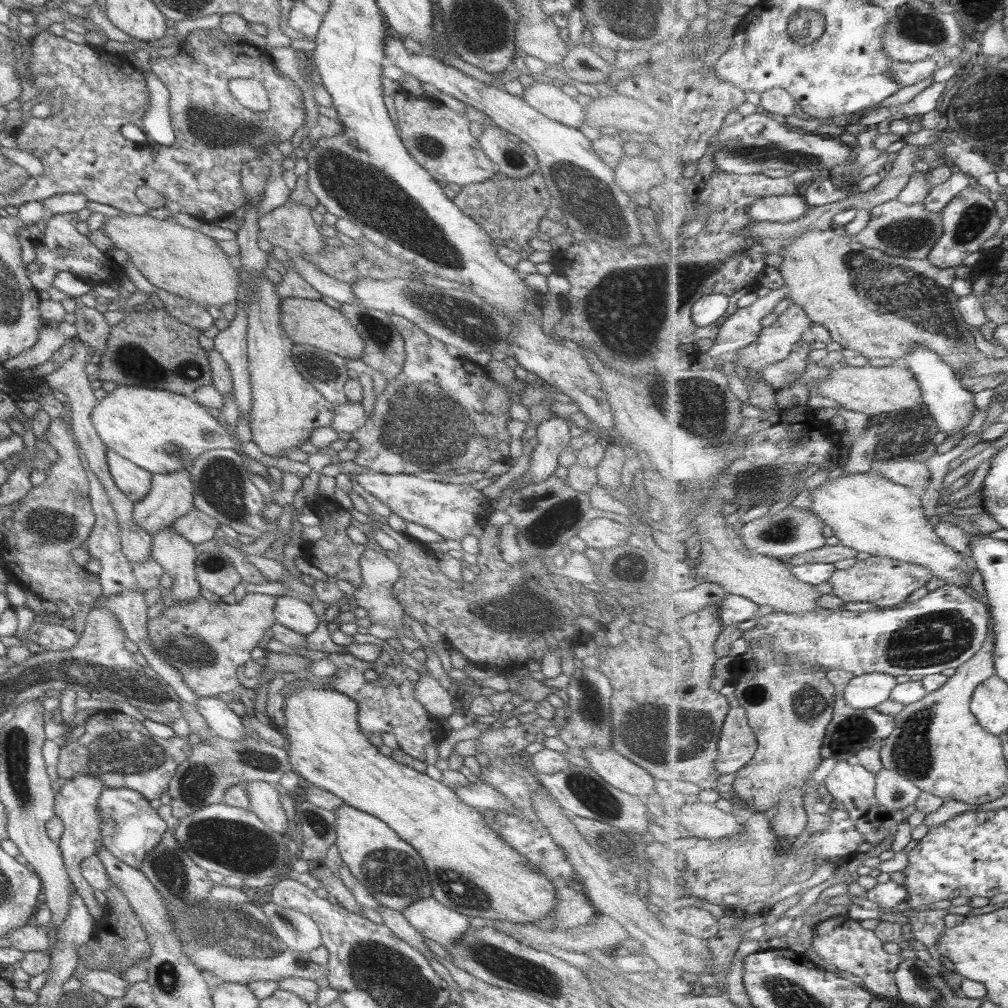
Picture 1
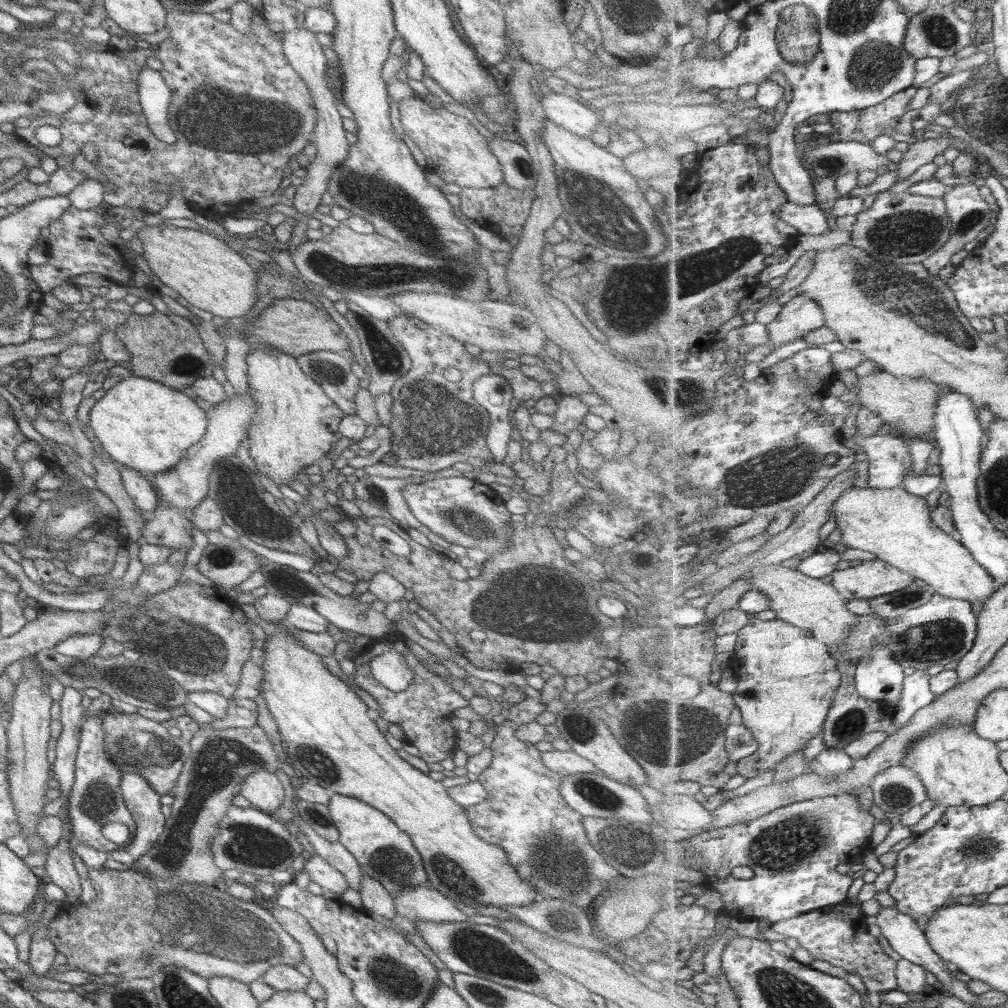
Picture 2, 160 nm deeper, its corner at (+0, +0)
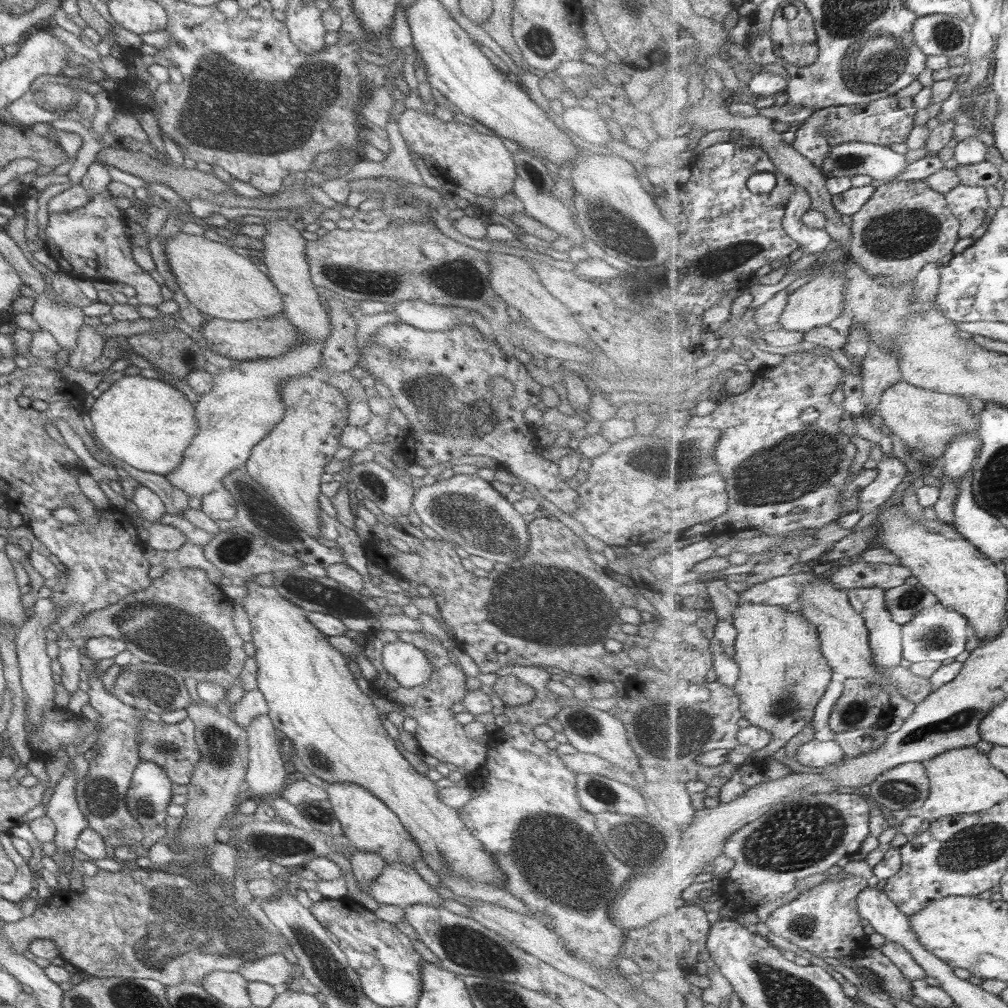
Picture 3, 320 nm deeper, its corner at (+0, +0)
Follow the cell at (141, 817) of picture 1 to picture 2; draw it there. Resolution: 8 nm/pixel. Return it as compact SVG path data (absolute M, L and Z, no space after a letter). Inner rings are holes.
M122 774L119 790L127 810L131 813L135 831L131 834L130 841L125 846L119 846L115 851L110 851L108 858L121 862L121 864L133 864L160 837L166 817L159 811L159 806L161 806L159 803L160 796L148 785L148 782L140 774Z

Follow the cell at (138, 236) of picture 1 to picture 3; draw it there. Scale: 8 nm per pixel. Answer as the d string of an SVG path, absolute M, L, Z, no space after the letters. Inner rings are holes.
M181 231L168 238L162 245L165 262L169 265L181 292L199 312L211 316L212 319L235 322L271 318L282 314L283 302L280 294L269 278L257 270L257 260L249 261L247 257L234 253L229 246L205 239L203 235L191 235Z

